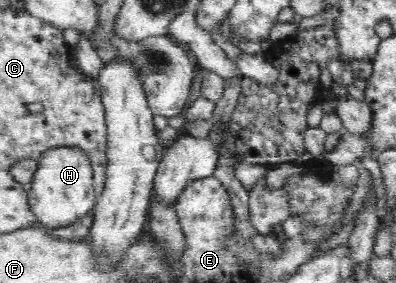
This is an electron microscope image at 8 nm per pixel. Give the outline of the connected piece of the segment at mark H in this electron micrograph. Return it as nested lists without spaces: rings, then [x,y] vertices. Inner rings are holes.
[[[58,147],[46,151],[37,161],[39,167],[27,196],[31,212],[44,229],[51,232],[70,227],[95,209],[98,195],[93,186],[92,167],[84,152],[76,147]]]

